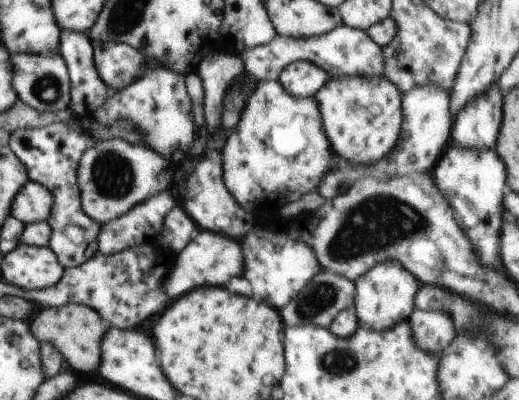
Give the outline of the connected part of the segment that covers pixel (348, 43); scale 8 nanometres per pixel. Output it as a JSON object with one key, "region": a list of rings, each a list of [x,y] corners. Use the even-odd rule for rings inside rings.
{"region":[[[341,25],[329,33],[317,37],[295,39],[279,36],[266,45],[239,54],[245,73],[259,80],[276,81],[283,69],[293,61],[304,60],[317,65],[330,77],[384,77],[385,57],[383,49],[376,45],[366,31]]]}

